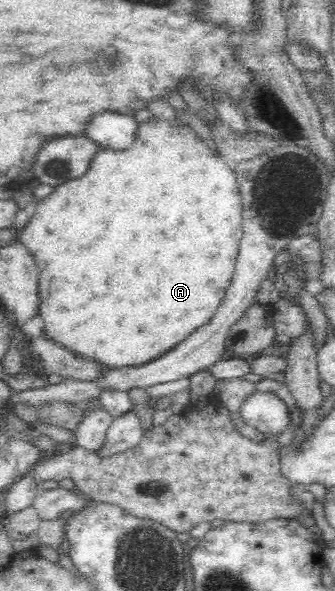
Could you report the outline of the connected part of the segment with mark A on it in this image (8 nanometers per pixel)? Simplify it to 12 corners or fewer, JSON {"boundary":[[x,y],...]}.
{"boundary":[[140,123],[19,231],[41,335],[94,369],[207,324],[232,168]]}

